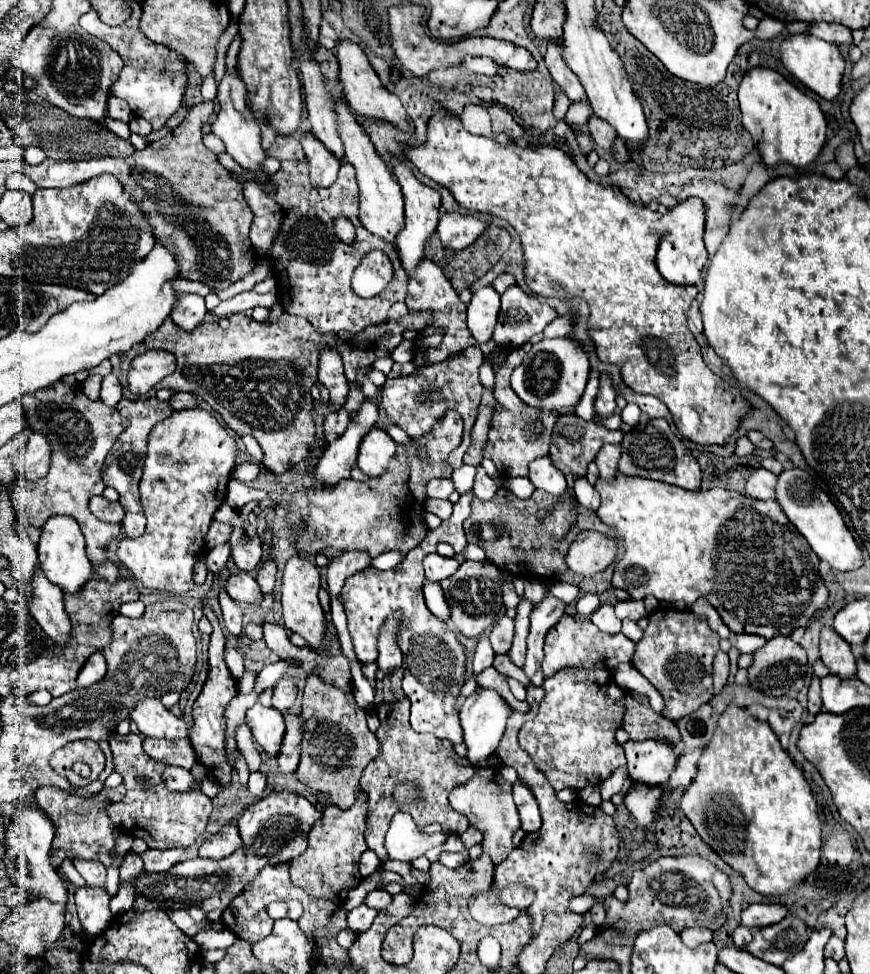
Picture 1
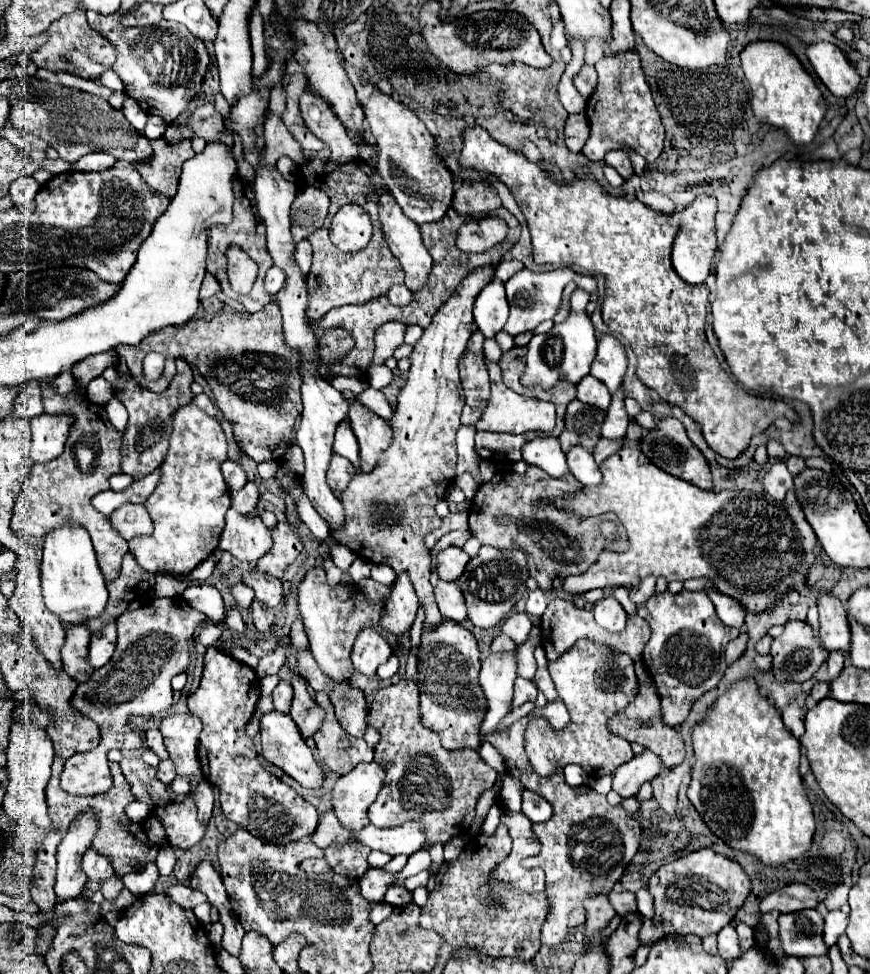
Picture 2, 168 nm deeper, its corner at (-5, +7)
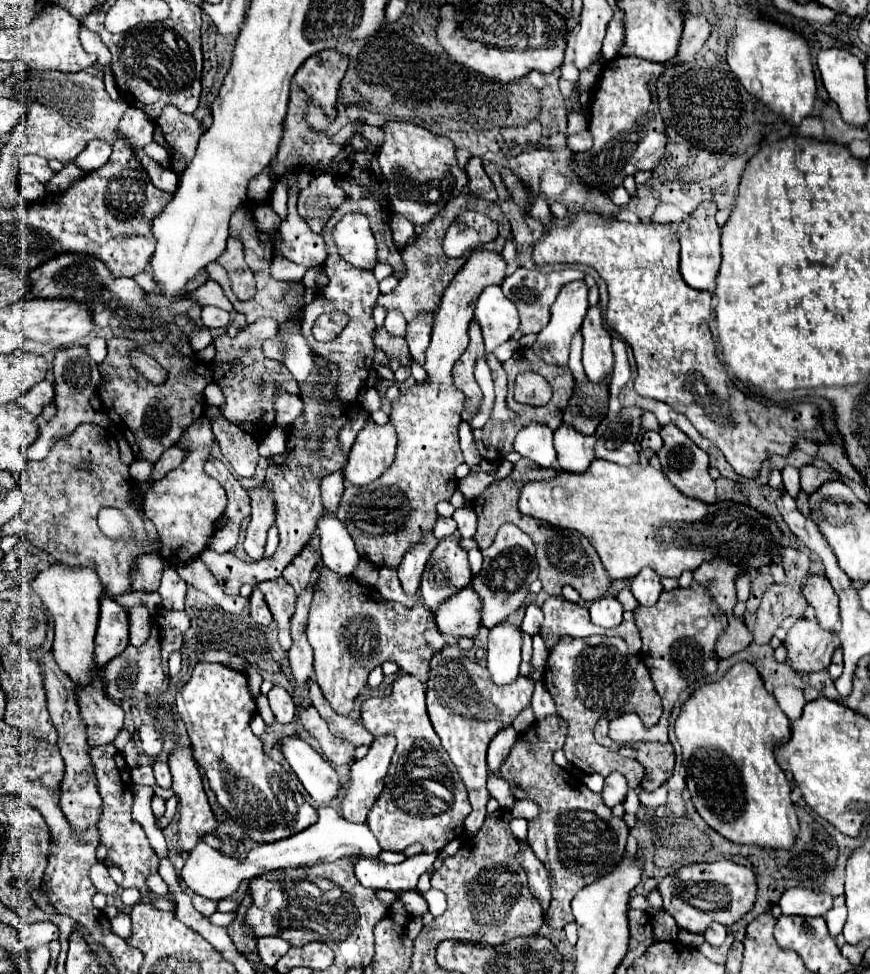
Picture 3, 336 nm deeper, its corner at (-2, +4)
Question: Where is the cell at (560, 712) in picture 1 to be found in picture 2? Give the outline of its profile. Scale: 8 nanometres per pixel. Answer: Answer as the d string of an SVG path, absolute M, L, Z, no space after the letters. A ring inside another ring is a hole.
M579 639L579 643L571 647L571 651L565 651L557 661L549 663L549 673L553 677L559 699L569 709L571 723L559 733L547 729L547 723L543 719L533 719L529 723L525 749L533 769L539 775L551 775L555 767L575 763L581 765L589 773L589 777L601 777L611 775L619 765L631 761L631 745L607 731L607 721L615 713L625 709L637 695L637 677L631 657L611 651L611 647L591 643L589 639Z

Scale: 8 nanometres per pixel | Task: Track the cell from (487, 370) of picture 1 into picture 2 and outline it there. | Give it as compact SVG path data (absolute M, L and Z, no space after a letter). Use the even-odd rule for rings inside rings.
M485 339L485 357L487 357L487 361L493 361L493 363L497 363L499 359L501 359L501 355L503 355L503 351L501 351L501 347L497 345L497 341L495 339Z

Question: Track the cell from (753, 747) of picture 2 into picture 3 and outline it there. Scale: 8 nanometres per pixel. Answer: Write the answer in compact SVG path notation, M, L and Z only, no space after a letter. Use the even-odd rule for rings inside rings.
M738 662L722 680L698 688L682 706L676 720L676 738L682 746L686 786L692 794L692 804L710 828L736 844L772 850L790 850L794 846L800 824L794 802L790 800L792 784L784 776L784 770L778 766L774 756L774 748L790 738L790 720L780 710L776 698L766 692L752 664Z

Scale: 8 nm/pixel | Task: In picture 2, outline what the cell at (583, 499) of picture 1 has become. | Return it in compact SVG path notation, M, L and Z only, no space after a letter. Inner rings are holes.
M571 447L571 451L567 451L567 465L569 465L571 473L575 475L575 479L581 481L583 485L601 483L599 467L597 467L593 455L589 451L585 451L583 447Z

